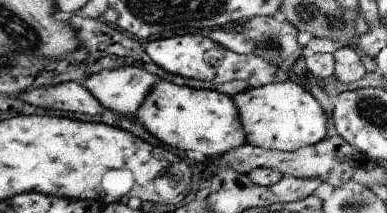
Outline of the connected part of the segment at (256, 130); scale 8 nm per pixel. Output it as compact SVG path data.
M290 80L257 88L248 87L232 98L250 145L291 152L302 146L311 146L328 136L327 119L318 102L310 91Z

